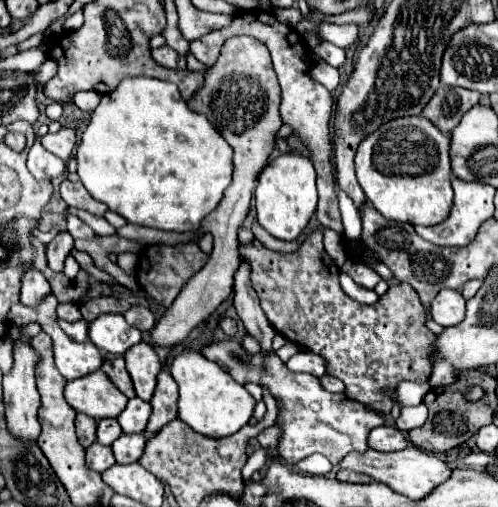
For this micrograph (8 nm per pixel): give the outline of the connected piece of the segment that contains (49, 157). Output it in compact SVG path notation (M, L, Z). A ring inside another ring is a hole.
M41 125L38 129L34 146L30 148L30 154L28 154L28 170L32 172L32 176L36 180L52 180L52 178L66 172L66 162L42 148L41 138L47 133L48 126Z

